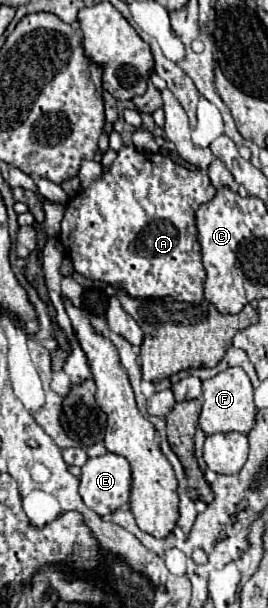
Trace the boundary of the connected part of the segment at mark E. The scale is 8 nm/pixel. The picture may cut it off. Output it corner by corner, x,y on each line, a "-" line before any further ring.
108,452
98,458
88,458
82,466
80,496
88,508
106,518
128,502
130,482
128,460

